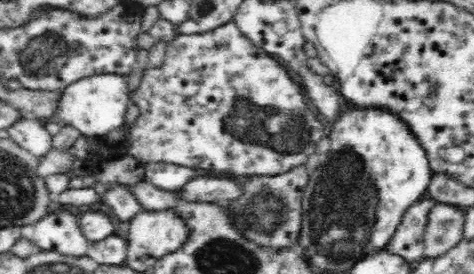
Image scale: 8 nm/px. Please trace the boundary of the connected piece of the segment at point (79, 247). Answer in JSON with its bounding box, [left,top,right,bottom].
[32,206,90,256]

